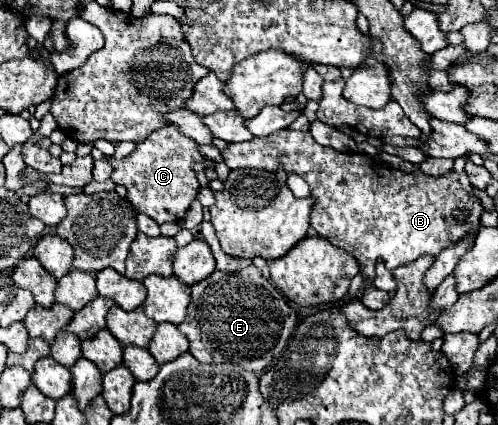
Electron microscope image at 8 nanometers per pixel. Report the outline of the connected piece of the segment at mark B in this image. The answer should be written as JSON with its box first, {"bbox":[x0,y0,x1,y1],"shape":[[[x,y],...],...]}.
{"bbox":[220,130,482,282],"shape":[[[280,130],[266,138],[228,144],[220,154],[230,170],[264,168],[276,172],[282,164],[288,174],[300,174],[316,200],[310,216],[312,226],[322,238],[358,260],[364,282],[372,282],[372,274],[376,274],[374,266],[379,260],[393,271],[414,262],[418,256],[438,256],[440,250],[480,228],[482,204],[472,194],[466,172],[448,172],[438,178],[426,176],[420,170],[406,174],[396,168],[372,164],[370,156],[358,152],[344,154],[324,148],[308,132],[296,130]]]}

